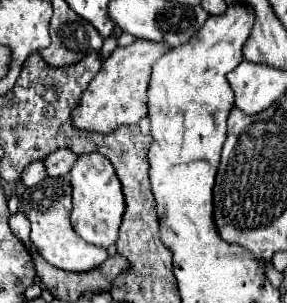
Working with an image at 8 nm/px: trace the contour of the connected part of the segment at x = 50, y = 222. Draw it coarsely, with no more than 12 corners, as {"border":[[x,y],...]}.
{"border":[[45,177],[21,209],[37,253],[63,271],[91,271],[103,247],[71,227],[71,183]]}

